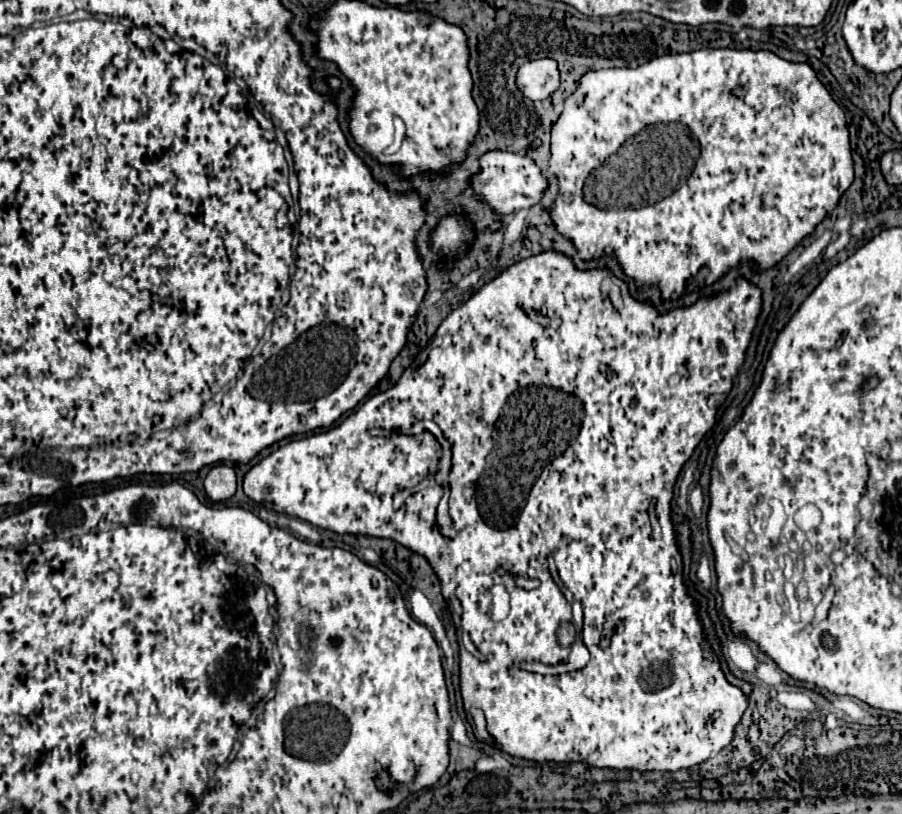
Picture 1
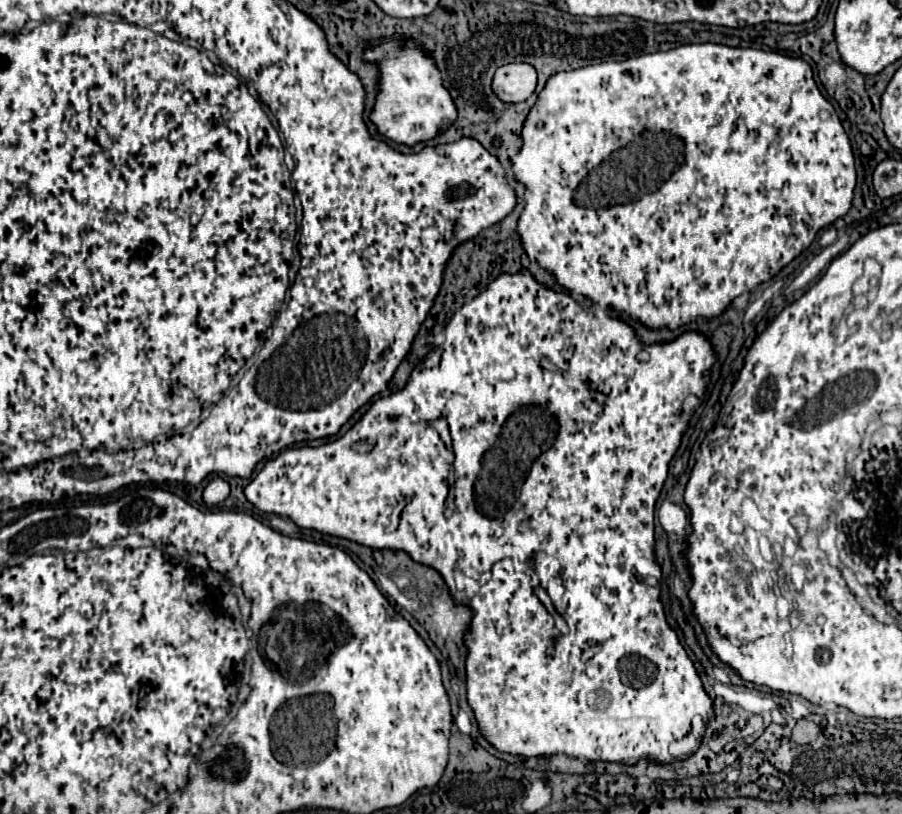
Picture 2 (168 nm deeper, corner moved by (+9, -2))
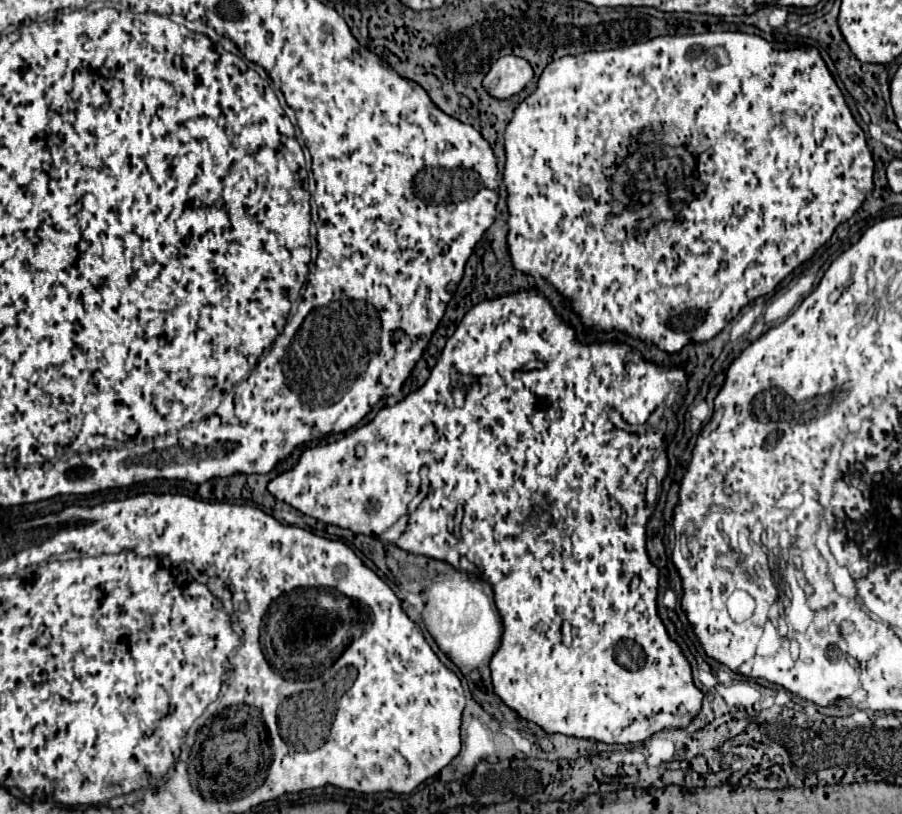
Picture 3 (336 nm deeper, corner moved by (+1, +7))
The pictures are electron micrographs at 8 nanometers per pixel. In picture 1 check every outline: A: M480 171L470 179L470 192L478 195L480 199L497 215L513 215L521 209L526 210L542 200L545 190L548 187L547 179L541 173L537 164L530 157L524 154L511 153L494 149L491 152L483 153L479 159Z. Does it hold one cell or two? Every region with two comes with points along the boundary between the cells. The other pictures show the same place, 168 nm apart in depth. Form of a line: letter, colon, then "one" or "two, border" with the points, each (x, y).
A: one

